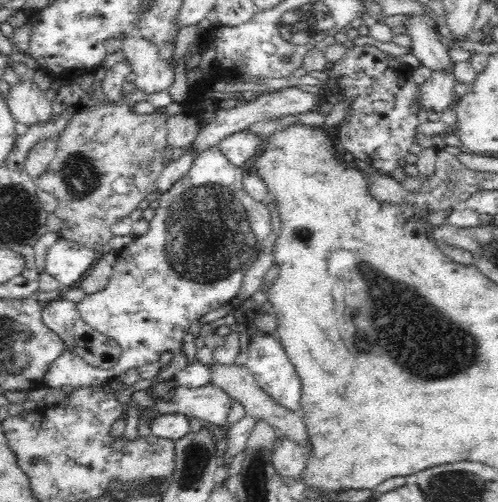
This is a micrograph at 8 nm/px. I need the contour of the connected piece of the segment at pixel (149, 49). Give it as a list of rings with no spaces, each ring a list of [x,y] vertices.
[[[142,36],[122,41],[121,52],[136,74],[134,85],[144,94],[168,91],[174,83],[175,69],[158,56],[159,45]]]

